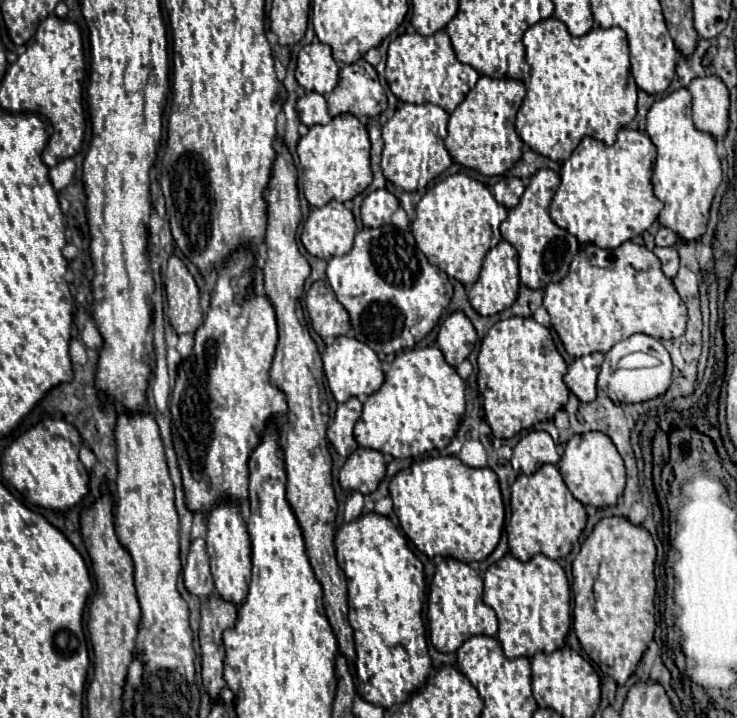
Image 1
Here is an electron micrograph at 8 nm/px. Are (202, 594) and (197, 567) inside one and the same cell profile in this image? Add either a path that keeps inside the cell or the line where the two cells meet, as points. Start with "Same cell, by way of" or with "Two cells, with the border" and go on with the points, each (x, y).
Same cell, by way of (202, 579)

